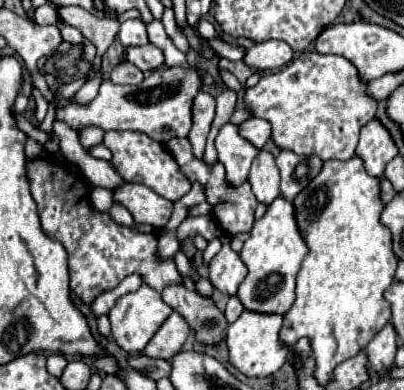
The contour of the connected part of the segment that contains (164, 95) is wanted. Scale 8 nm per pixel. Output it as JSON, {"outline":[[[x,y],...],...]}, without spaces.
{"outline":[[[159,68],[139,86],[121,86],[103,80],[99,94],[89,104],[69,100],[69,104],[55,108],[55,120],[65,122],[75,132],[89,126],[99,126],[103,130],[131,130],[167,144],[173,138],[185,138],[191,130],[191,100],[199,88],[201,78],[197,76],[197,68]]]}

